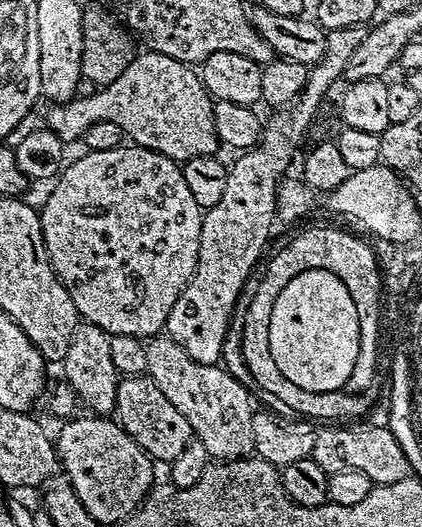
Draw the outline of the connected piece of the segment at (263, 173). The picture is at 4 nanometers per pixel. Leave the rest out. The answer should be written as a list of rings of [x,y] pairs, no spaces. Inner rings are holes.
[[[368,26],[327,31],[325,57],[309,69],[304,93],[291,108],[271,115],[273,118],[269,122],[267,120],[256,147],[241,153],[237,157],[240,159],[230,166],[222,200],[218,200],[214,208],[203,211],[196,271],[188,281],[188,287],[178,296],[166,327],[172,341],[178,343],[193,361],[200,362],[203,366],[214,366],[221,361],[219,358],[224,350],[224,337],[228,334],[228,321],[233,321],[237,299],[246,286],[244,281],[255,268],[256,261],[268,242],[272,222],[277,221],[277,187],[288,174],[288,165],[291,164],[324,93],[336,81],[345,77],[346,64],[358,44],[366,40],[368,31]]]

